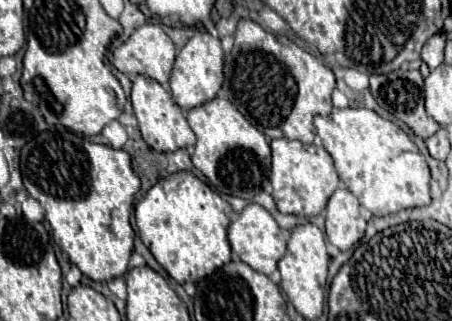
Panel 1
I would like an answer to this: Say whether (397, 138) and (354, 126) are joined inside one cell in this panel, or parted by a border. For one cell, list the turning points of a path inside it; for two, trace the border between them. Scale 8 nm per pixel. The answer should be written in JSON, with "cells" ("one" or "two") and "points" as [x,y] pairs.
{"cells":"one","points":[[397,143],[370,127]]}

